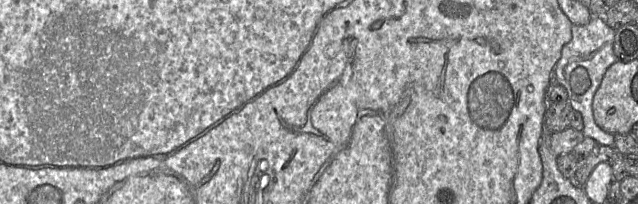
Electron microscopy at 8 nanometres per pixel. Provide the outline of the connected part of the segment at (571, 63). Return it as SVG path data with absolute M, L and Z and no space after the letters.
M592 16L587 25L572 24L571 40L563 46L561 56L553 70L553 81L566 89L567 101L573 110L582 115L583 135L605 146L614 146L614 135L605 132L595 123L592 100L604 73L618 61L613 53L614 32L615 30L605 23L602 16Z

